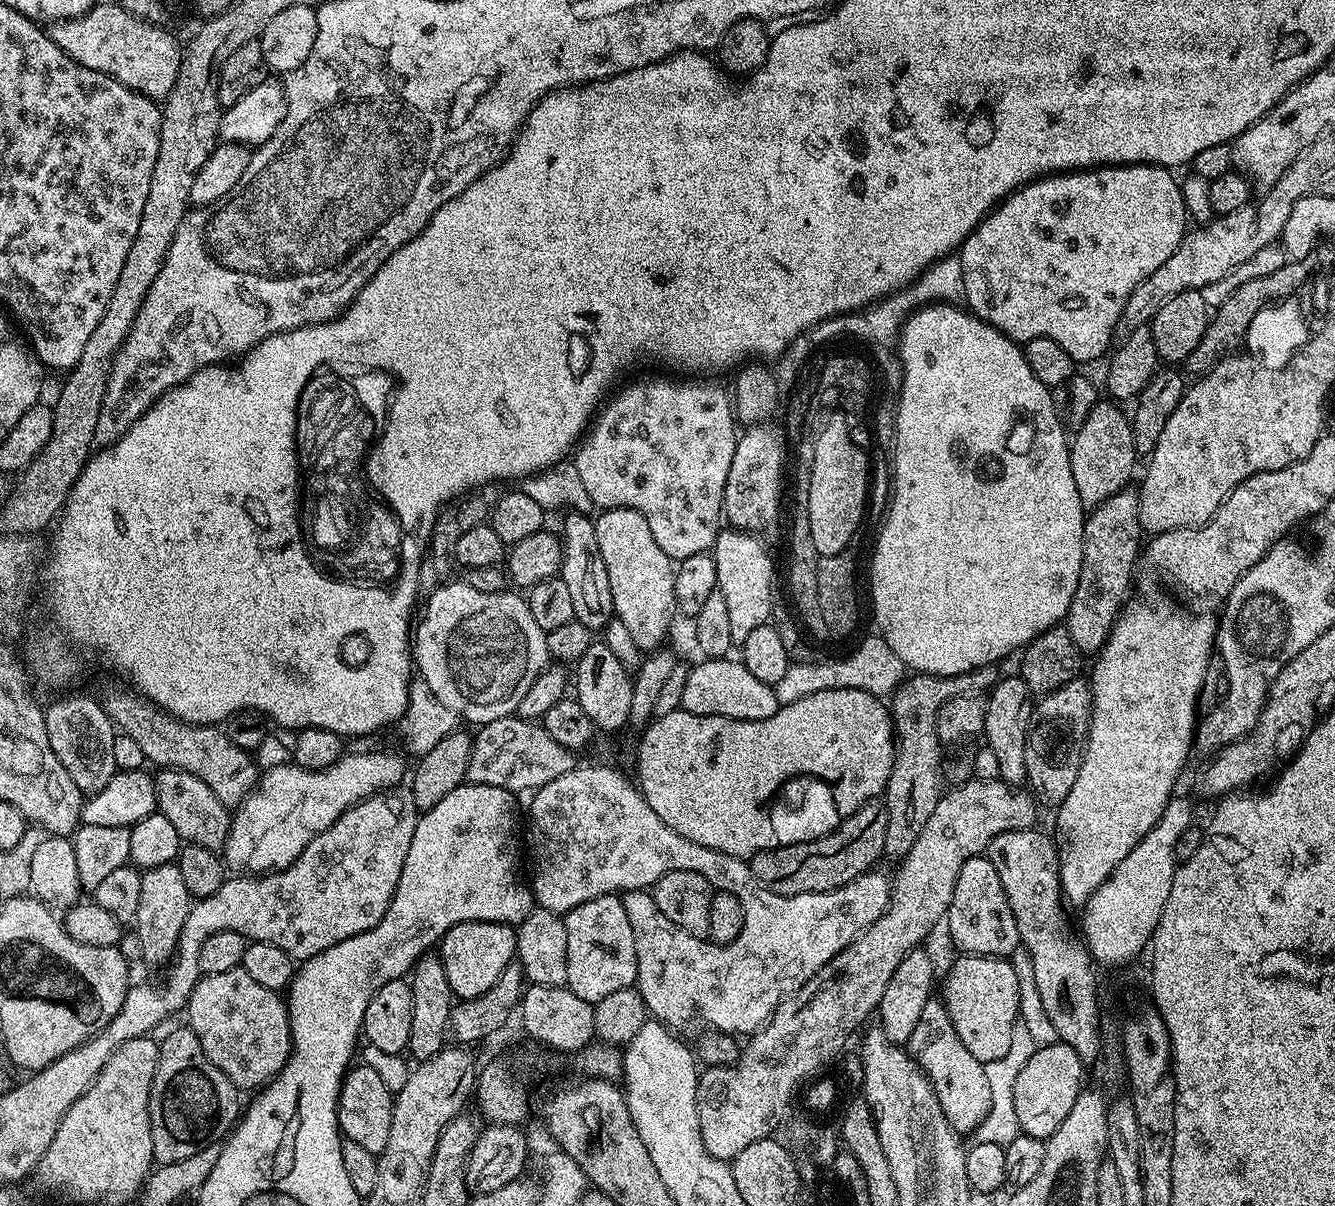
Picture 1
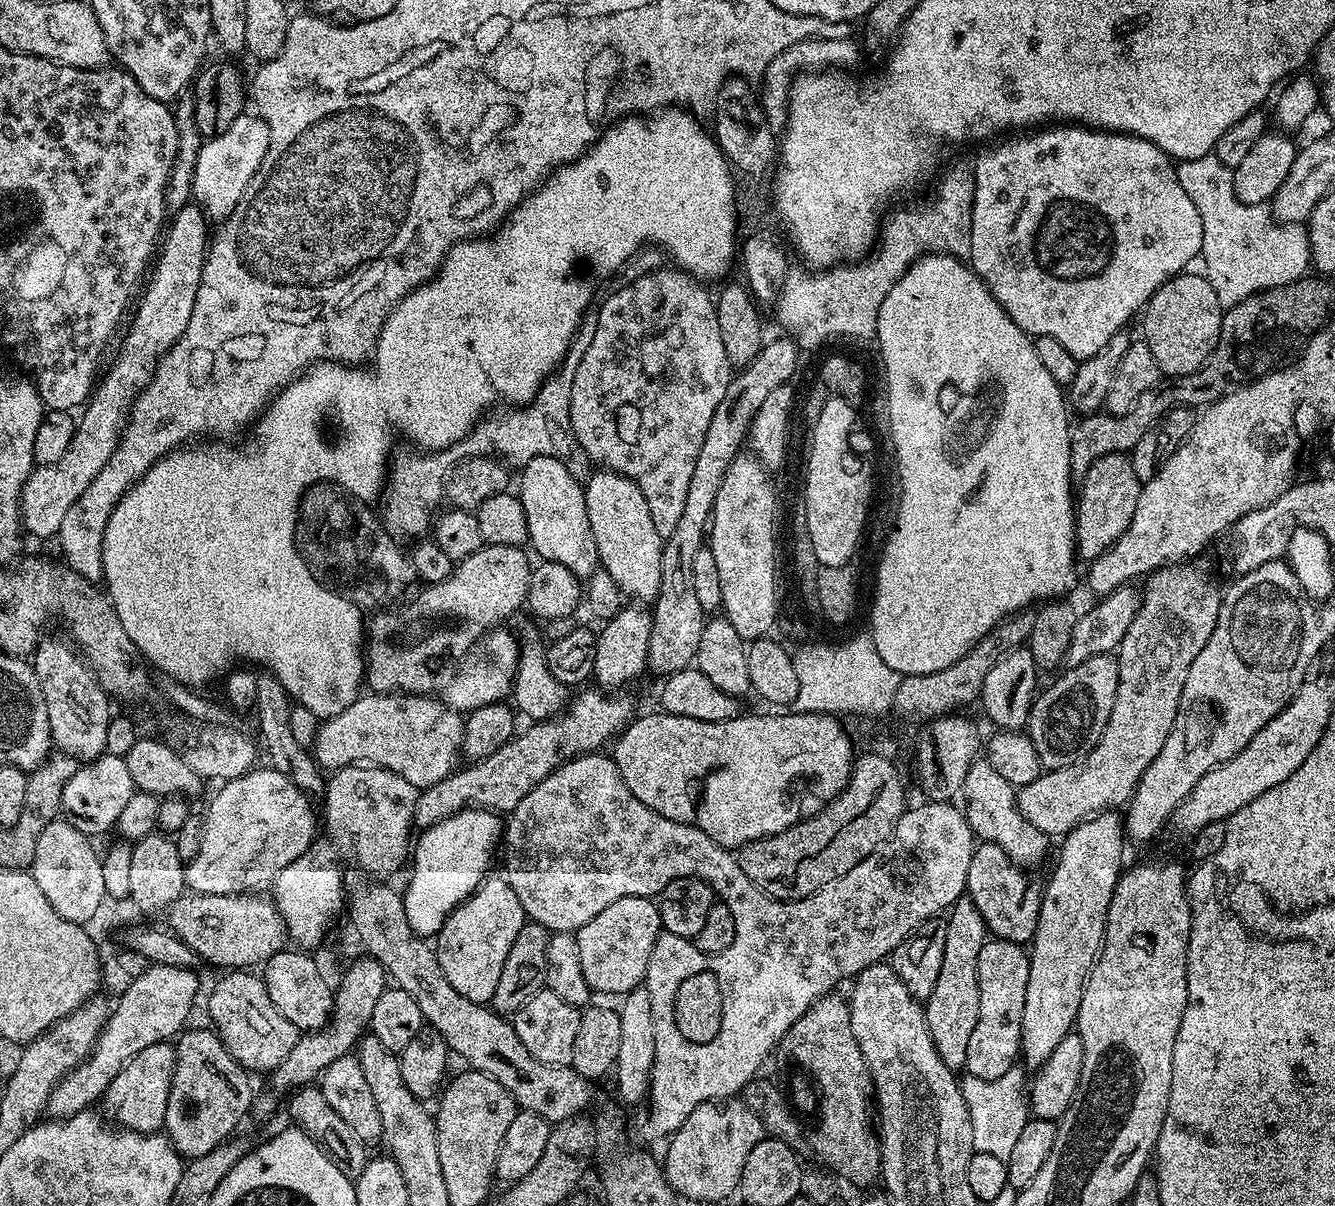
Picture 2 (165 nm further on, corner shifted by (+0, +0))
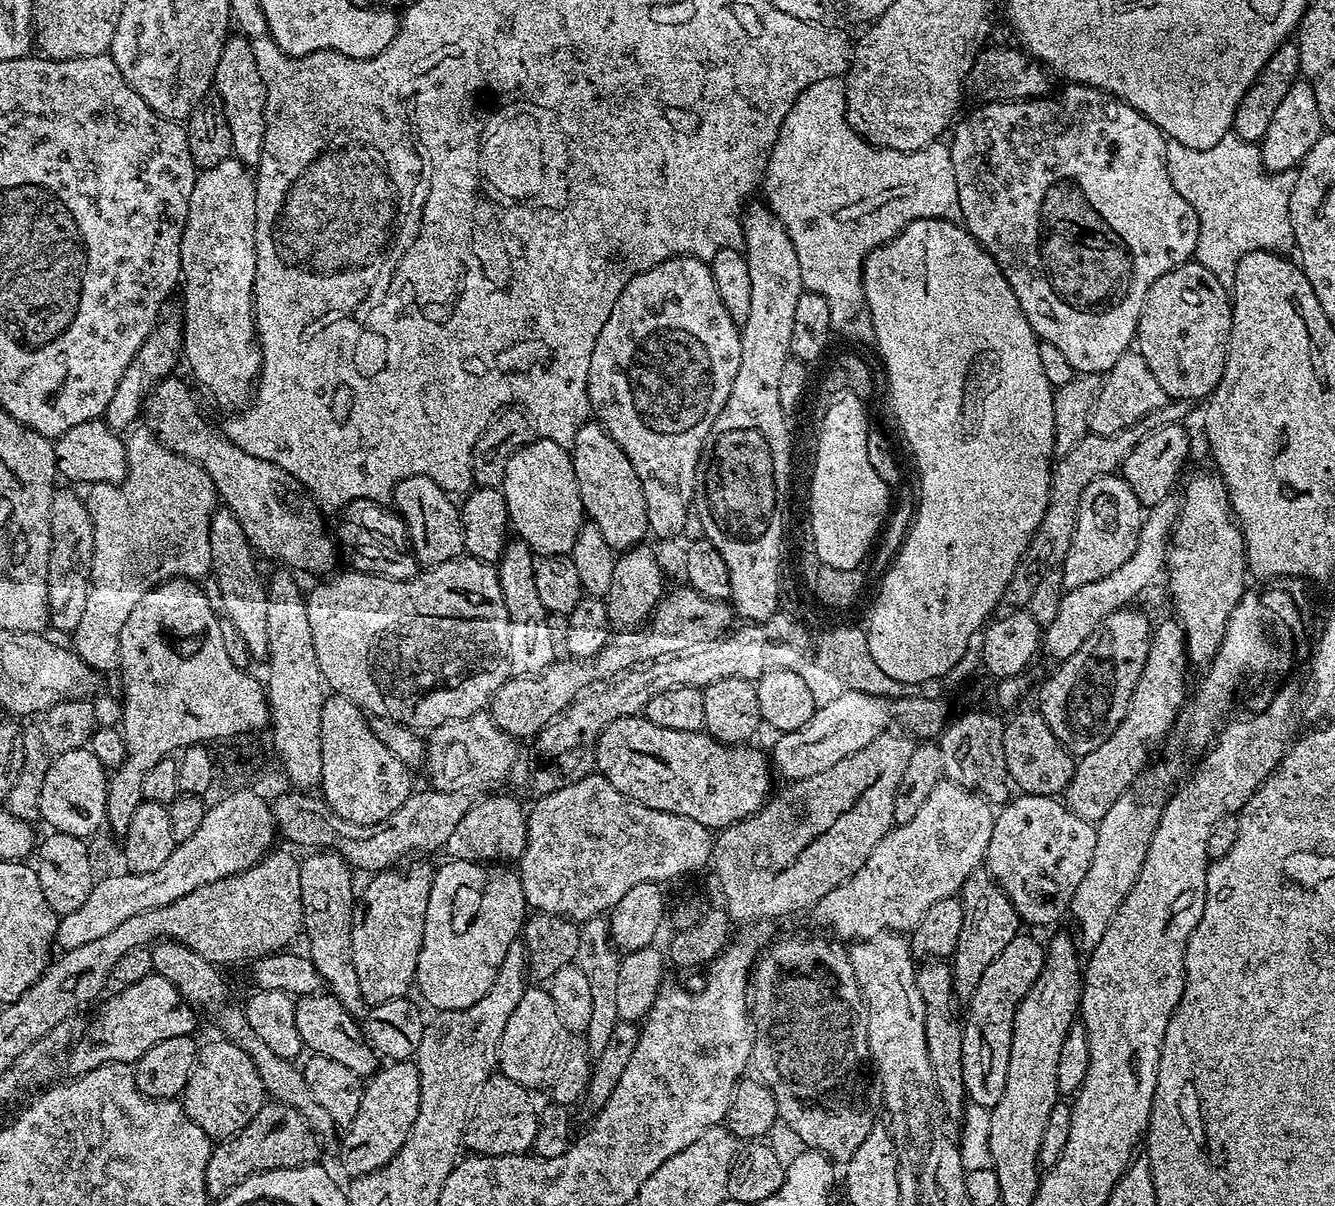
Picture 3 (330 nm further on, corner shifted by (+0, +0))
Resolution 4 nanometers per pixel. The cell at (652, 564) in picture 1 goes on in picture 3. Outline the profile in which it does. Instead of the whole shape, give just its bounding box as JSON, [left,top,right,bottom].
[570,422,649,550]

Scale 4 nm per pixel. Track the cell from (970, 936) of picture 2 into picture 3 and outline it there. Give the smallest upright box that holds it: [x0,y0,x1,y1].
[950,866,1022,1002]

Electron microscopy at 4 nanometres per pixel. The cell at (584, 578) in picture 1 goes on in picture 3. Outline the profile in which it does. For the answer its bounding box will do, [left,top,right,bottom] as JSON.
[502,438,586,557]

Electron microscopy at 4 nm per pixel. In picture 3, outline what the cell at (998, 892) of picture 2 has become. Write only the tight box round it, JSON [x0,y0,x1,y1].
[983,795,1096,924]

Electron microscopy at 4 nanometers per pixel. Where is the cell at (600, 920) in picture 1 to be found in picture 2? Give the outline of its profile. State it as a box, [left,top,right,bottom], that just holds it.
[575,897,662,997]

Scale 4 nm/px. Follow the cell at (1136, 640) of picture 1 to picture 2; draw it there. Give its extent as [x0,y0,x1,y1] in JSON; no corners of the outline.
[1020,810,1125,1069]

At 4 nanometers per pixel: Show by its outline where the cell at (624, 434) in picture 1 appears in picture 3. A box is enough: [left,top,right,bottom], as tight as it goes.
[588,256,742,540]

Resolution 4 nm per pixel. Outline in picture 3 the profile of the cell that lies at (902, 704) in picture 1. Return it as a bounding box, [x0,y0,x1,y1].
[1003,400,1185,609]

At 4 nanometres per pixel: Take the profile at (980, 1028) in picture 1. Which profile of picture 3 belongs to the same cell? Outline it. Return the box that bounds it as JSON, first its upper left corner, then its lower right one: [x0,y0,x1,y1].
[962,934,1044,1110]

